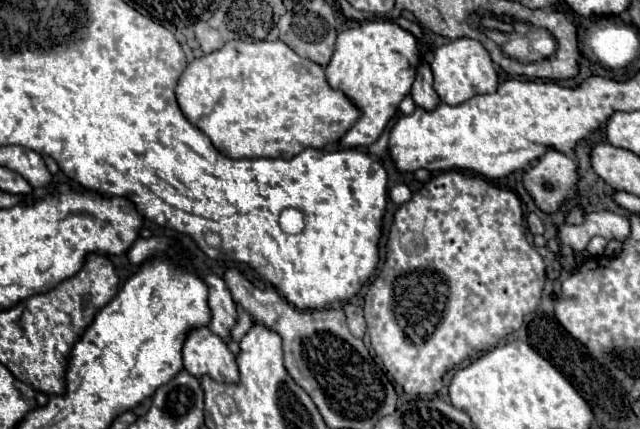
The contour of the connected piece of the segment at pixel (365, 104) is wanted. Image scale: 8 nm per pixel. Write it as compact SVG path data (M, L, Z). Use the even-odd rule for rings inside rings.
M367 20L337 36L335 52L325 68L325 76L333 90L341 90L351 104L361 110L357 122L339 140L341 148L371 146L381 136L389 120L395 116L401 100L411 92L411 82L415 80L411 66L419 62L419 54L415 54L419 46L421 44L411 32L389 20Z

